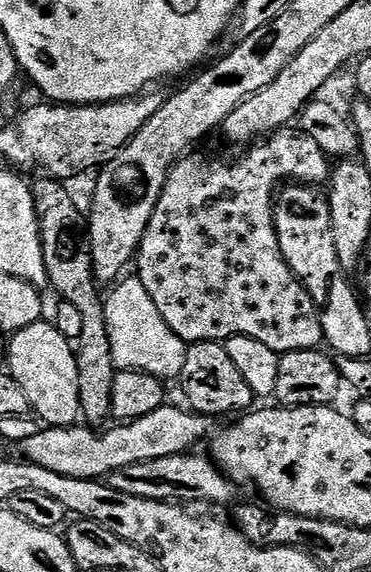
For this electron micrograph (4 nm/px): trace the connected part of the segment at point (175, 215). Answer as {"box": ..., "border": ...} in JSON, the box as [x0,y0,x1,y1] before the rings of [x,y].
{"box":[135,125,331,353],"border":[[[290,125],[280,127],[272,135],[262,138],[256,145],[250,146],[249,151],[233,168],[229,168],[221,159],[212,159],[209,155],[197,155],[190,153],[170,171],[163,193],[159,197],[159,205],[155,205],[155,213],[151,213],[151,221],[143,233],[143,241],[137,249],[135,256],[136,278],[140,279],[143,289],[151,293],[151,301],[155,301],[155,309],[159,309],[159,317],[167,321],[167,325],[183,340],[186,345],[195,343],[215,343],[242,335],[243,337],[255,337],[255,341],[263,341],[270,349],[279,353],[286,351],[311,351],[322,346],[325,334],[321,328],[321,316],[318,304],[309,296],[307,289],[297,275],[287,265],[287,261],[281,252],[277,230],[273,224],[273,209],[275,196],[282,185],[292,181],[297,185],[325,185],[329,182],[331,174],[331,159],[325,150],[319,145],[319,141],[307,137],[307,133],[301,131],[300,126]]]}

